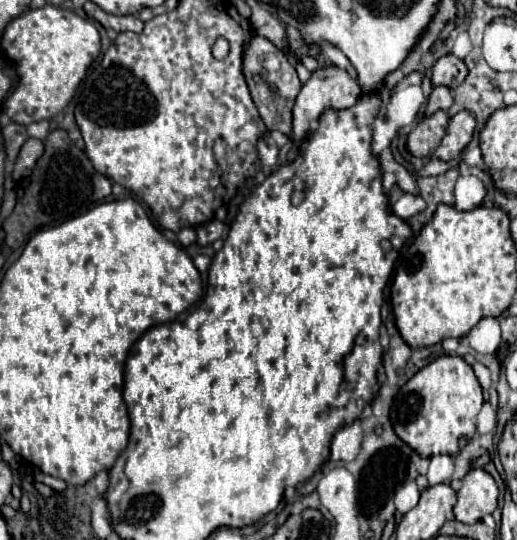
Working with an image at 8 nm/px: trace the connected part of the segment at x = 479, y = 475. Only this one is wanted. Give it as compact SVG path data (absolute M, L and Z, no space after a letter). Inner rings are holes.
M480 468L470 470L462 478L458 490L458 502L454 506L454 518L464 524L474 524L482 520L484 514L490 514L498 506L498 486L494 478Z

